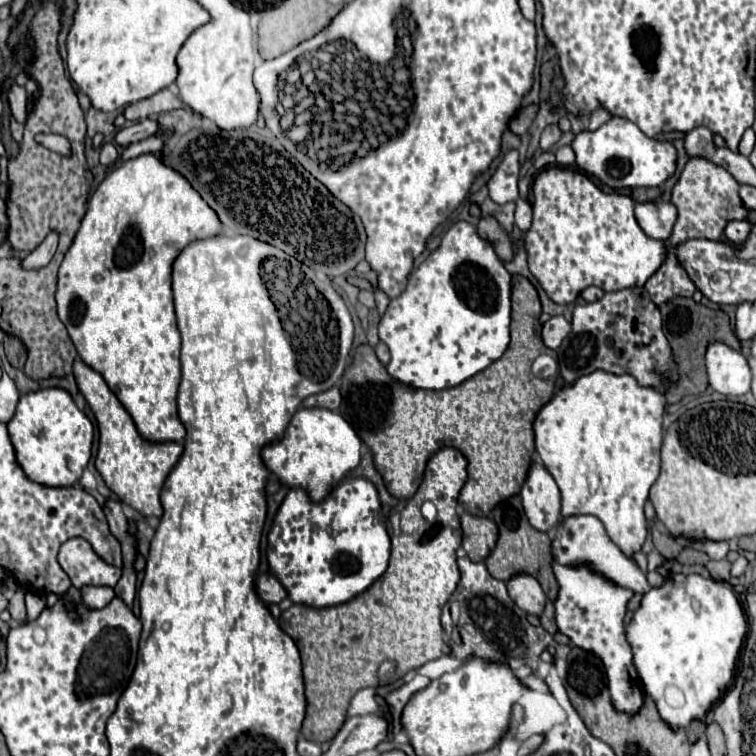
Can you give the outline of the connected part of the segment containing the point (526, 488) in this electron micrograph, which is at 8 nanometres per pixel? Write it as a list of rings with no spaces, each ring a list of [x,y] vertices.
[[[533,460],[521,486],[521,502],[529,524],[541,532],[549,532],[561,518],[561,496],[547,468]]]

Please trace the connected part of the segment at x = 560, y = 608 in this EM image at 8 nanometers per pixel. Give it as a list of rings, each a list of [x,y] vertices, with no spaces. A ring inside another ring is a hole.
[[[553,562],[553,572],[559,582],[559,596],[555,600],[555,618],[559,632],[569,636],[579,648],[589,650],[603,660],[613,706],[627,714],[635,714],[643,706],[643,686],[633,666],[633,654],[625,638],[623,624],[625,606],[633,592],[611,584],[599,574],[593,574],[587,566],[561,566]]]

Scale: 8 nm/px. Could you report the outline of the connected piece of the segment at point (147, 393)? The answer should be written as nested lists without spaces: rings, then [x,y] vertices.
[[[141,154],[139,158],[127,160],[121,166],[117,166],[115,170],[111,170],[111,174],[107,174],[107,178],[97,186],[97,190],[93,192],[93,196],[89,198],[89,206],[87,206],[87,214],[81,220],[79,232],[73,238],[71,248],[65,254],[65,260],[61,262],[57,276],[57,314],[61,318],[61,322],[65,324],[81,360],[85,364],[89,364],[93,370],[97,370],[105,382],[109,384],[109,388],[113,390],[113,394],[119,398],[119,402],[125,406],[125,410],[133,416],[137,430],[141,432],[143,438],[151,440],[151,442],[183,442],[185,440],[185,426],[181,424],[179,416],[177,416],[177,388],[181,382],[181,364],[179,364],[179,348],[181,348],[181,338],[179,338],[179,330],[175,324],[175,312],[173,312],[173,292],[171,292],[171,268],[175,258],[179,256],[179,252],[189,246],[195,240],[203,240],[203,238],[211,238],[211,236],[221,236],[223,224],[219,222],[215,210],[211,210],[211,206],[207,206],[207,202],[199,196],[199,192],[187,182],[187,178],[183,178],[181,174],[175,174],[175,170],[171,170],[169,166],[163,166],[163,158],[161,154]]]

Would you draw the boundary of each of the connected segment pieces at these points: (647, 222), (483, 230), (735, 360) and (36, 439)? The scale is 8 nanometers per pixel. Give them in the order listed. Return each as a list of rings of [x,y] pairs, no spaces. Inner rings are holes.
[[[661,200],[641,202],[635,204],[635,218],[647,236],[655,240],[665,240],[671,234],[677,210],[671,202],[661,202]]]
[[[483,216],[477,224],[477,230],[483,240],[487,240],[487,242],[491,242],[491,246],[495,246],[495,254],[499,256],[499,260],[511,262],[511,258],[513,258],[511,240],[493,216]]]
[[[711,342],[707,346],[705,354],[705,364],[707,364],[707,376],[709,384],[713,390],[725,394],[725,396],[741,396],[749,390],[751,386],[751,368],[747,364],[747,358],[743,356],[741,350],[733,350],[725,342]]]
[[[47,388],[23,394],[15,416],[11,422],[7,422],[7,428],[15,446],[17,460],[27,478],[53,488],[67,488],[79,482],[83,468],[91,458],[93,424],[75,406],[69,392],[61,388]]]

